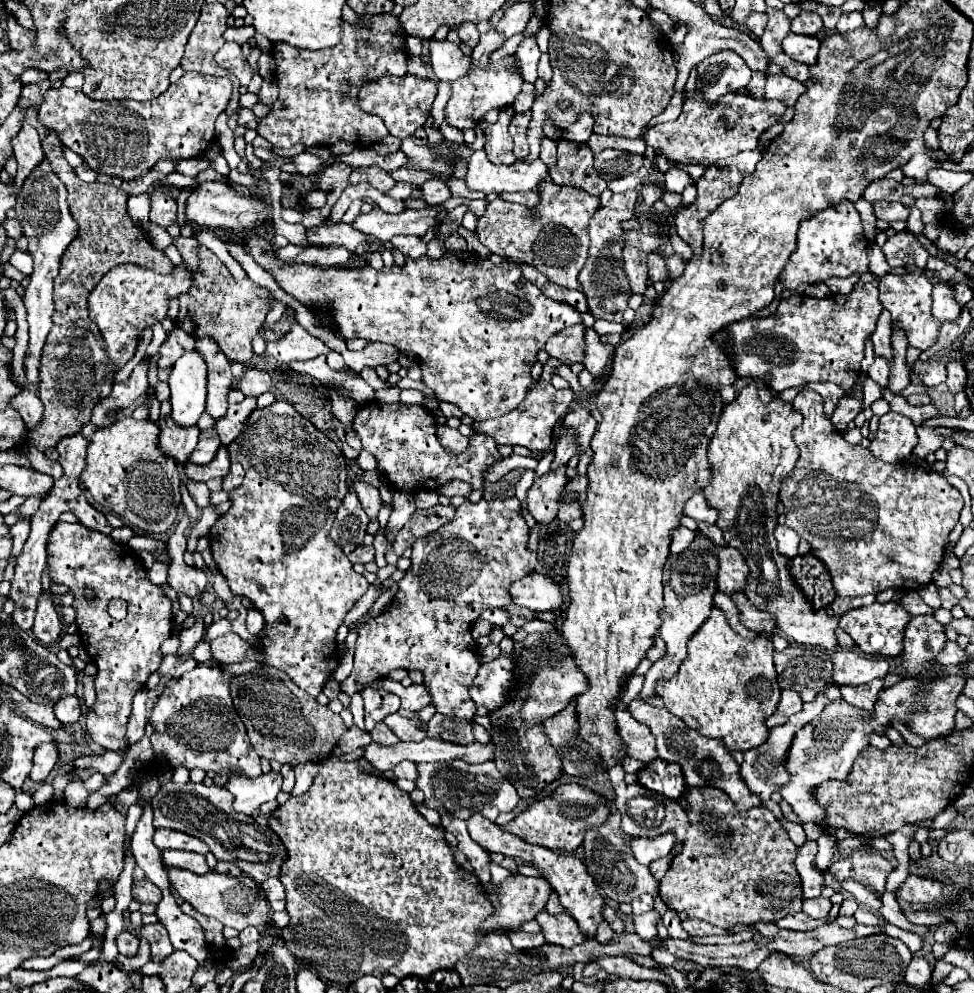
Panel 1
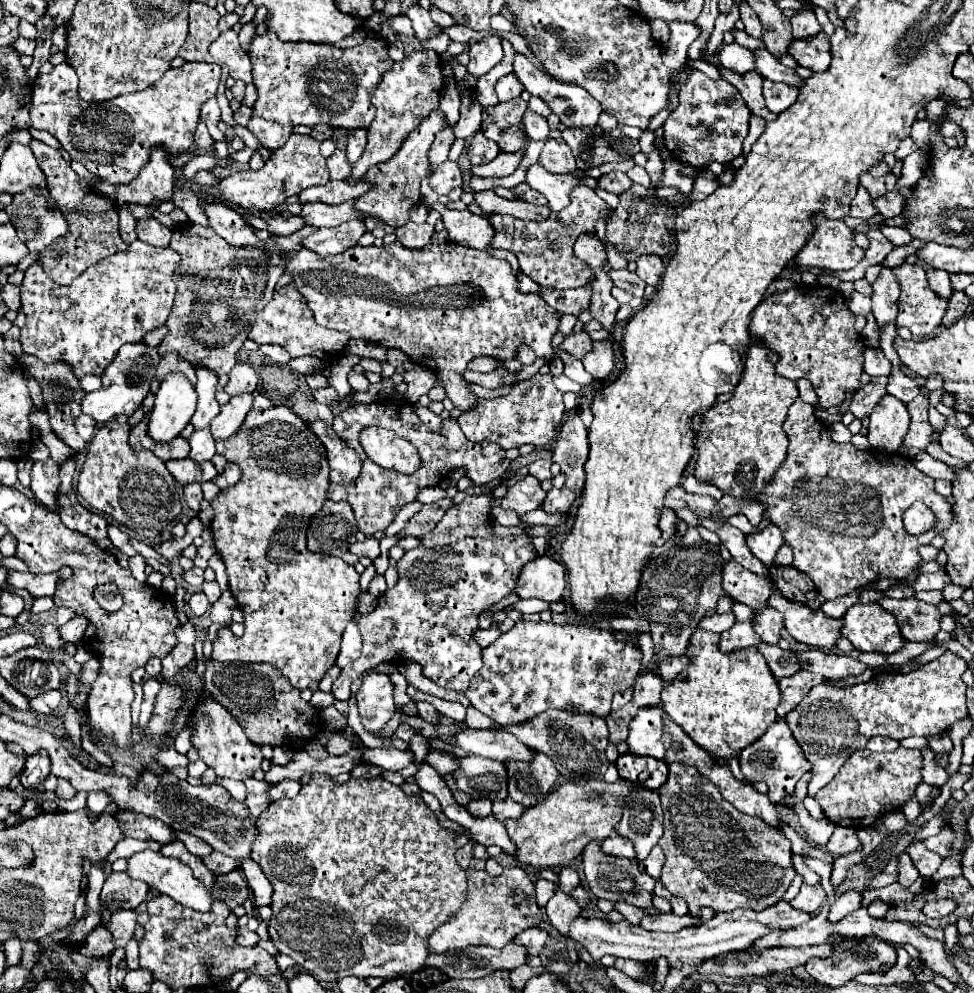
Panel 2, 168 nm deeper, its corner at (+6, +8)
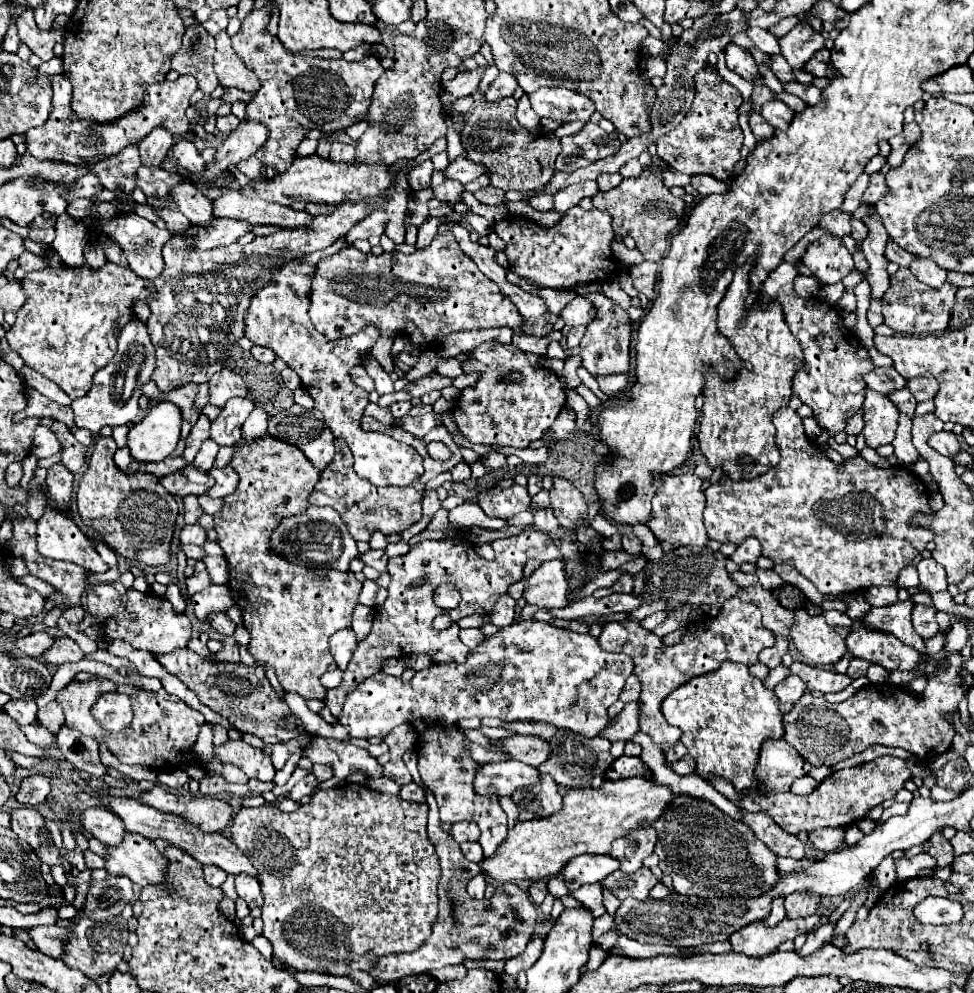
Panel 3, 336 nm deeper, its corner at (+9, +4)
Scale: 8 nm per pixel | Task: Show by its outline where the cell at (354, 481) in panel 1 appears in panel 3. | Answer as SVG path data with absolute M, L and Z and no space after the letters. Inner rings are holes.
M293 404L283 410L283 414L269 416L267 436L293 442L293 446L297 446L317 470L325 470L335 456L333 434L329 426L325 426L321 412L313 408Z

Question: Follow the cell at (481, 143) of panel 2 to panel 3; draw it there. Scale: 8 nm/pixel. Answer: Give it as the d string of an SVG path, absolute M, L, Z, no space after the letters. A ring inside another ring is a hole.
M459 156L455 162L451 162L451 164L445 168L443 174L445 174L447 180L457 180L457 182L461 182L461 184L467 184L467 182L475 180L477 176L481 176L483 172L485 172L483 166L473 164L471 160Z

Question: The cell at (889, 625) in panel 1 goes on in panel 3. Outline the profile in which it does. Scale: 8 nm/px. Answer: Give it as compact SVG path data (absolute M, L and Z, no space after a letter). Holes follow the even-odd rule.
M861 622L853 624L851 634L847 638L847 650L851 656L879 664L889 672L913 672L923 662L923 654L915 652L915 648L903 644L891 634L869 630Z

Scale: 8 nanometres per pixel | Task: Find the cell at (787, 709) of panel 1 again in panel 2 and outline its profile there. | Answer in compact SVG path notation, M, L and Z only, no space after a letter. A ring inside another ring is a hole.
M806 670L778 680L780 692L782 692L782 702L776 708L776 714L786 716L790 710L794 710L794 706L798 706L798 702L810 692L810 688L820 682L824 682L822 674L812 674Z

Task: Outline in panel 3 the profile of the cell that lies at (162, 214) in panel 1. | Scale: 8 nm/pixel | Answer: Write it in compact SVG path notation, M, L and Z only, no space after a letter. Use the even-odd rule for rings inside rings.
M157 126L157 130L153 130L153 134L147 134L139 142L139 152L141 152L143 164L153 166L153 168L161 168L161 162L169 154L171 146L173 146L173 136Z

